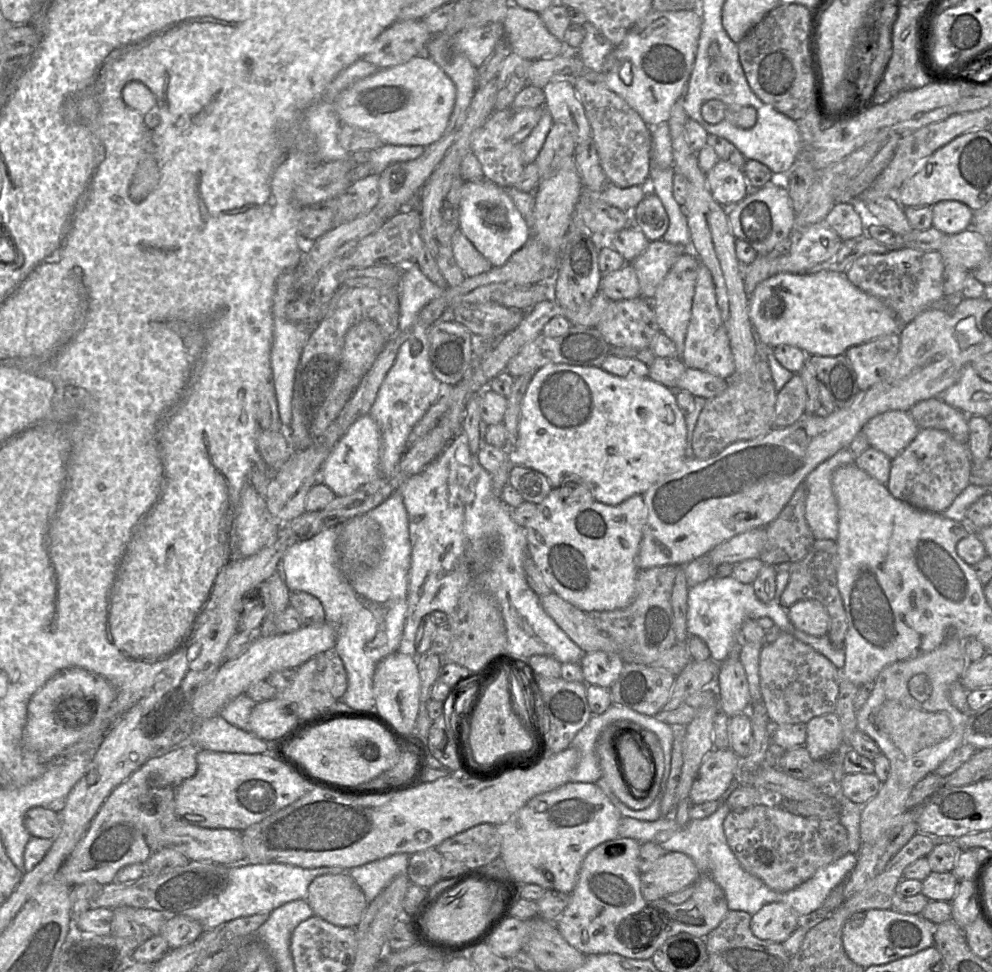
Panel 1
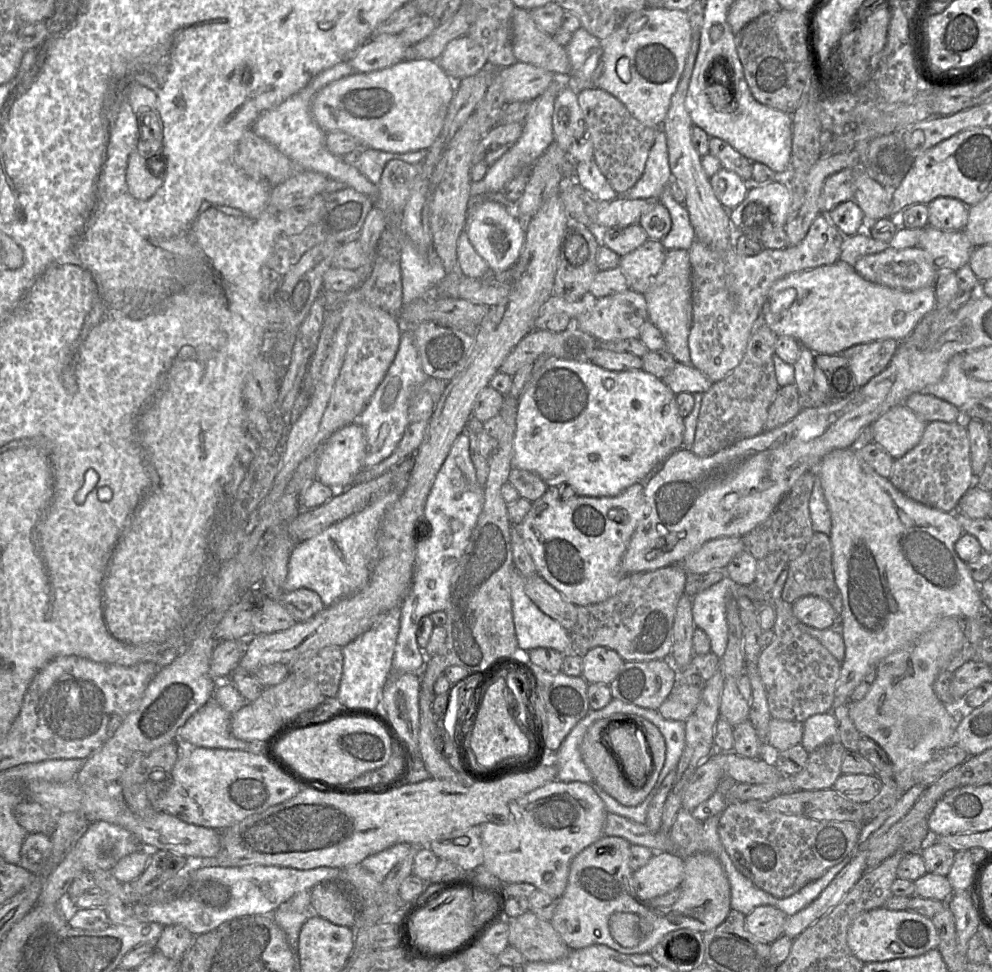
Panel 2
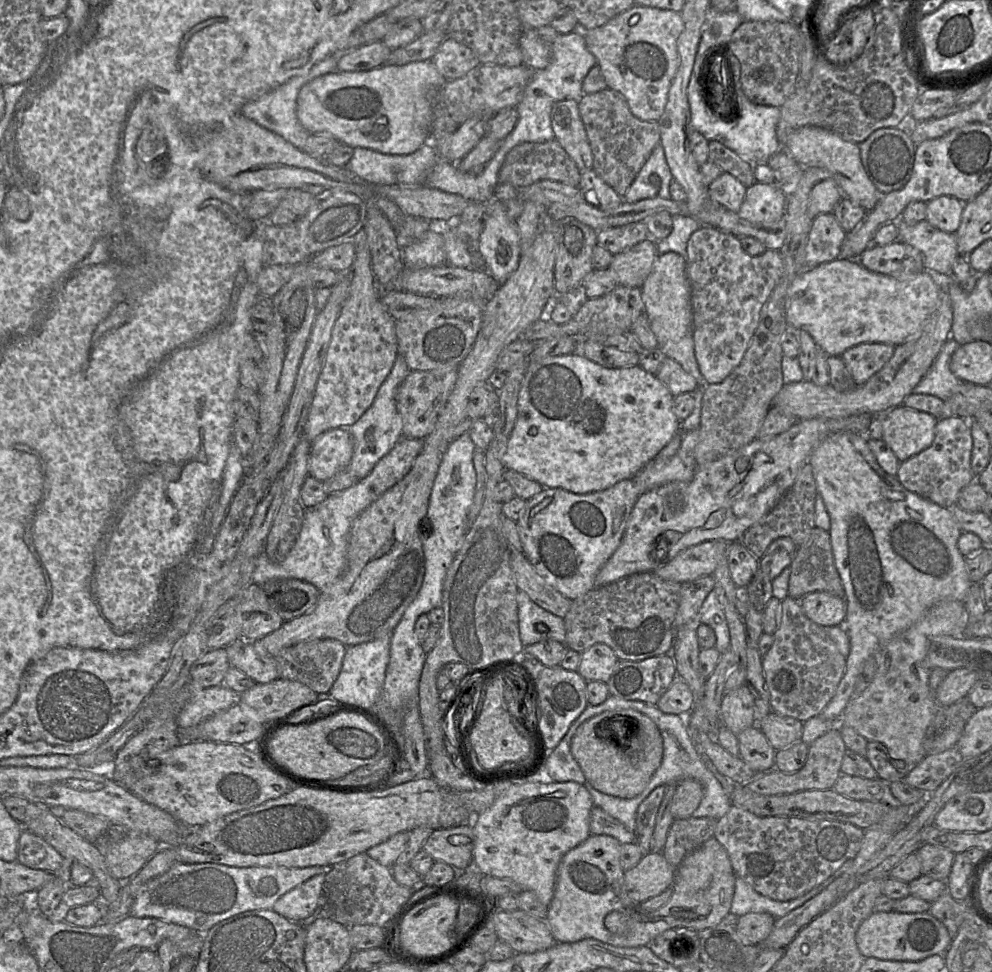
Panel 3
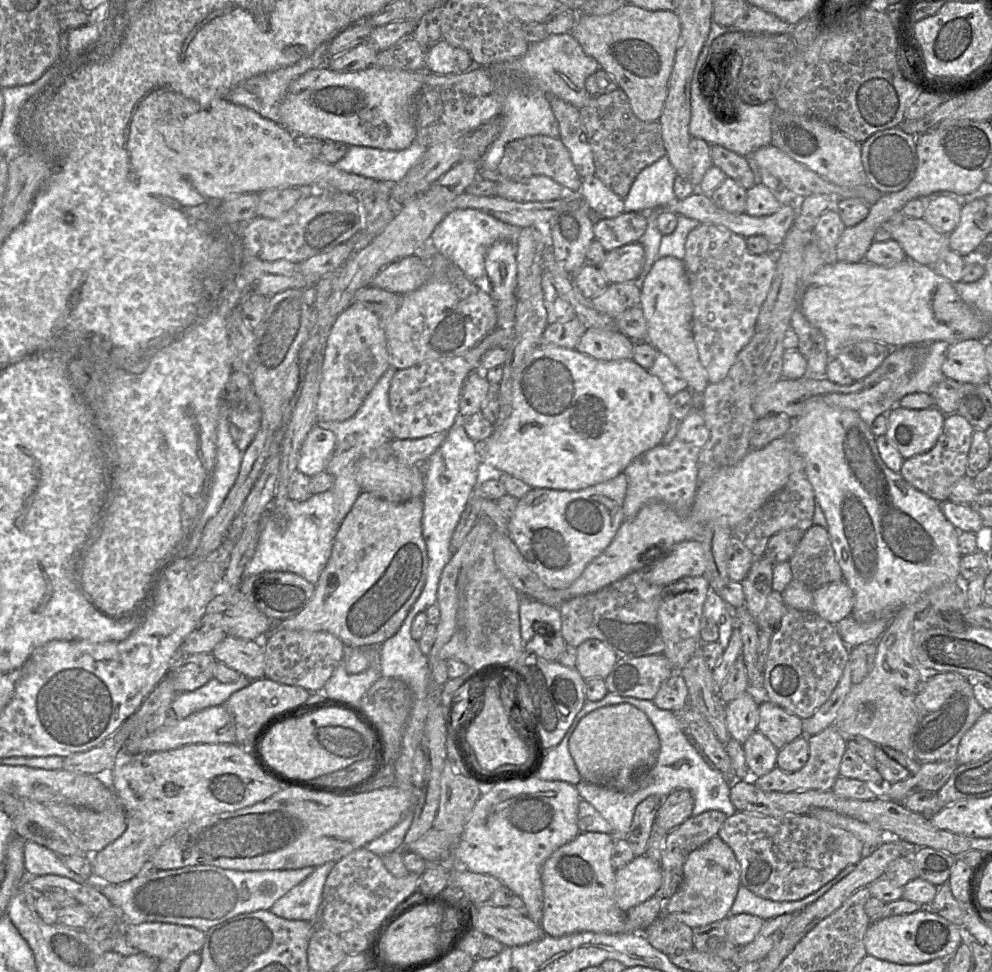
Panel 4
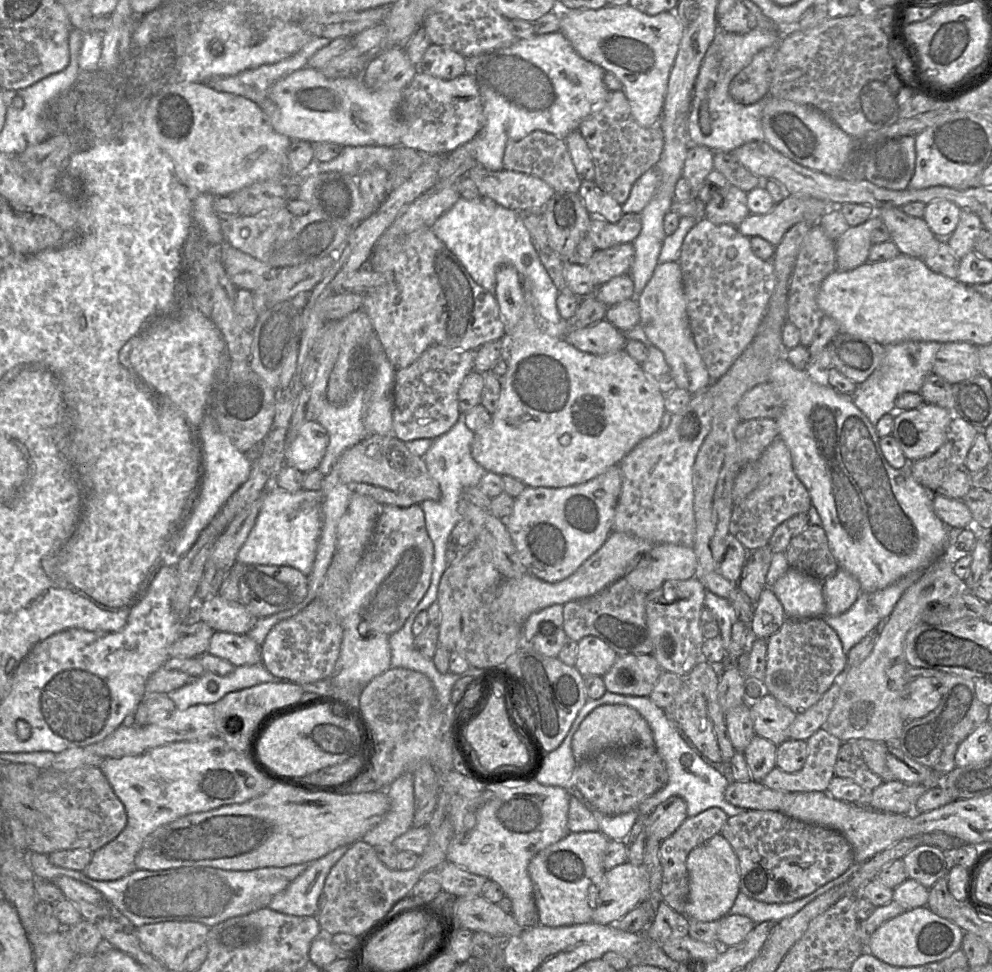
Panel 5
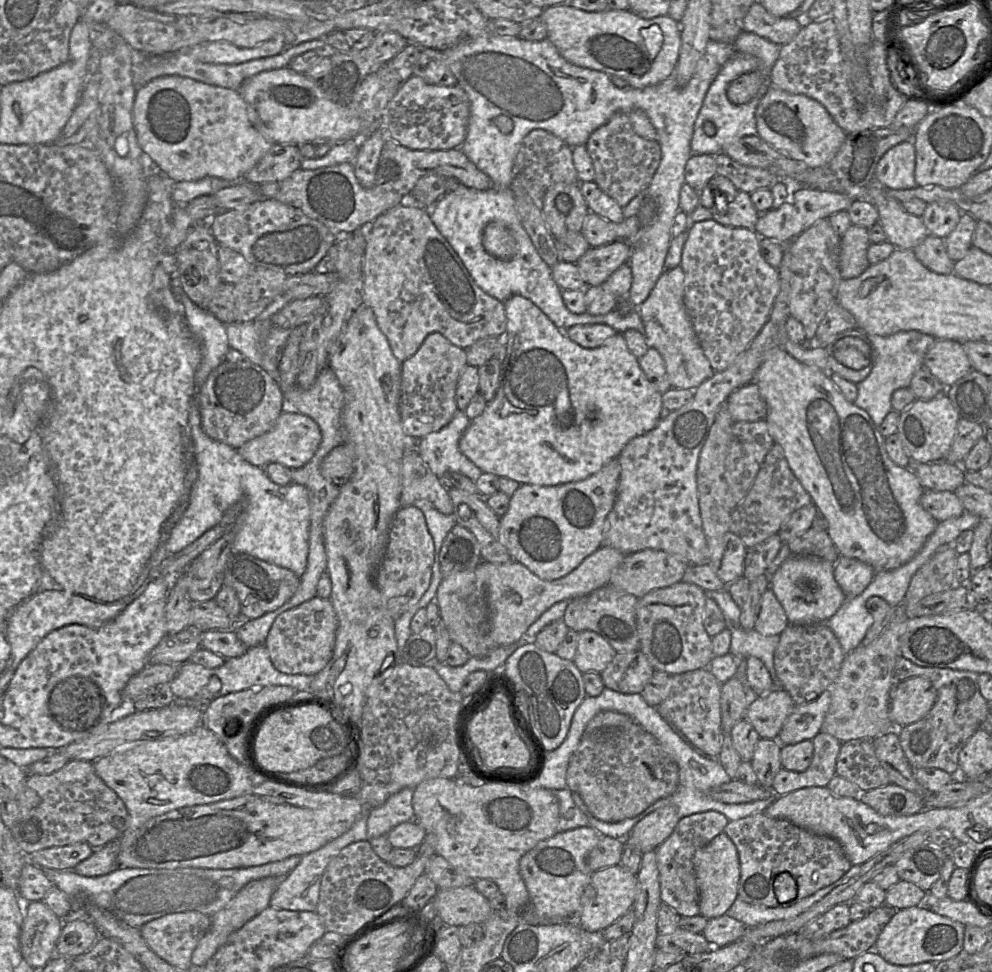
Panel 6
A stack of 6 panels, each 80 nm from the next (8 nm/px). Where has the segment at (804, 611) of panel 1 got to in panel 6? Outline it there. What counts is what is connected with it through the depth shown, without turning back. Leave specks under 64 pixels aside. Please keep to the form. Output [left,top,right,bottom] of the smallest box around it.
[834,556,875,599]

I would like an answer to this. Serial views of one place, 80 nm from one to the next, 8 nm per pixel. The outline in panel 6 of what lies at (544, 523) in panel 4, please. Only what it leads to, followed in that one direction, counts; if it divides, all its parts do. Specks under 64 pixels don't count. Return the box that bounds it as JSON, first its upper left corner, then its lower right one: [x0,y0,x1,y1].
[499,458,621,581]

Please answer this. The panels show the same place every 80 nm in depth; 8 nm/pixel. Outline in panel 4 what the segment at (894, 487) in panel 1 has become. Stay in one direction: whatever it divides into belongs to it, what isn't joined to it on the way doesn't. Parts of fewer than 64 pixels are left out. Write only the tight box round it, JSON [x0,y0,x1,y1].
[901,414,974,502]

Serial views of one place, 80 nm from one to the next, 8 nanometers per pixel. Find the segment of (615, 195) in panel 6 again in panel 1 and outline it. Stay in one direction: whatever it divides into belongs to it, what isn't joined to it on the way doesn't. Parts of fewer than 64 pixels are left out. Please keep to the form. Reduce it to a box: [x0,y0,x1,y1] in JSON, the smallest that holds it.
[572,77,652,188]

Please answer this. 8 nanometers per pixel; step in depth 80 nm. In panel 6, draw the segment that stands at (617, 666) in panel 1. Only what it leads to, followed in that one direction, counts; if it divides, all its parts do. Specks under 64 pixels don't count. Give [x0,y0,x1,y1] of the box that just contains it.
[572,632,616,673]

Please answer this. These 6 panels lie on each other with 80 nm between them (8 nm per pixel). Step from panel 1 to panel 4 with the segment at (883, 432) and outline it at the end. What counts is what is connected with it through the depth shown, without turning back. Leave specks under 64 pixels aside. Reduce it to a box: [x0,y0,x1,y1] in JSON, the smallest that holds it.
[885,405,946,460]

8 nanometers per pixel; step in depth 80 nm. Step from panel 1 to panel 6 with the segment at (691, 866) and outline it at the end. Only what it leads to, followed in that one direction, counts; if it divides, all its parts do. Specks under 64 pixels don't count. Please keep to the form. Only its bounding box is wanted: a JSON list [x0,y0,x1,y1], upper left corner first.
[577,865,637,932]

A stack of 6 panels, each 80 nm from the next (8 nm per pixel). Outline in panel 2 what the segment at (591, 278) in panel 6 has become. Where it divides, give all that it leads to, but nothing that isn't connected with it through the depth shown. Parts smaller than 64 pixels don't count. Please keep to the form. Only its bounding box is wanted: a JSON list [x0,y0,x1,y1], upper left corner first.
[619,241,666,294]

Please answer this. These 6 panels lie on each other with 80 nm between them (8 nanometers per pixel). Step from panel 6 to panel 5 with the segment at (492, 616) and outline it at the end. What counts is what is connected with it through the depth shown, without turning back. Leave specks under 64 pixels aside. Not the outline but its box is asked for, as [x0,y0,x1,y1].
[499,532,655,626]

